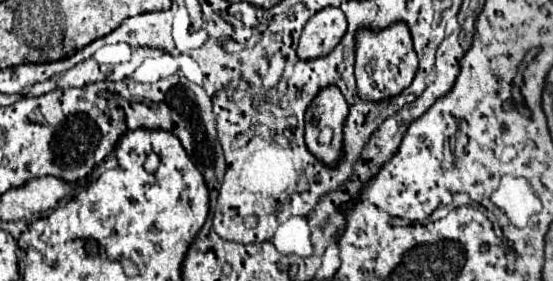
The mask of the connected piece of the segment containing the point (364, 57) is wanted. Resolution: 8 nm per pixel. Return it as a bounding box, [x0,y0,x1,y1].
[356,24,418,102]

